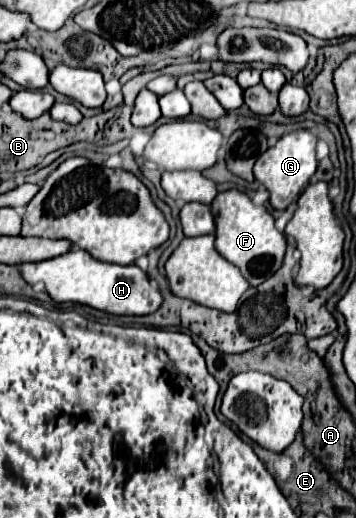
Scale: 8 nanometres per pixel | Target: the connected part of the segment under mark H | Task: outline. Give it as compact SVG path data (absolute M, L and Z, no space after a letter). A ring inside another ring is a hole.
M75 248L67 254L61 254L51 260L23 264L21 266L23 278L33 286L37 282L45 284L45 290L55 302L77 302L87 304L91 308L109 312L109 314L135 314L145 316L153 314L163 304L163 294L159 288L153 288L149 276L135 264L121 266L109 264L103 260L93 258L81 248Z

